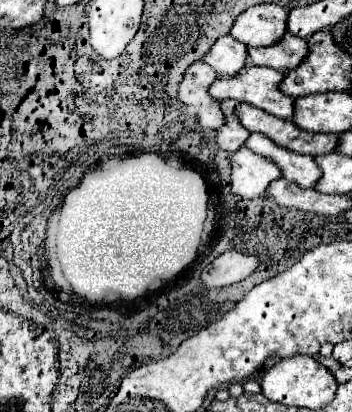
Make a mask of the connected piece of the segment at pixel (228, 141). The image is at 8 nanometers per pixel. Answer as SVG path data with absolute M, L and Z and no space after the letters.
M240 100L222 102L226 124L222 128L218 128L218 136L216 136L218 146L228 152L238 152L238 148L242 148L244 140L248 140L248 136L250 136L250 132L240 124L240 120L236 120L236 104L240 104Z

